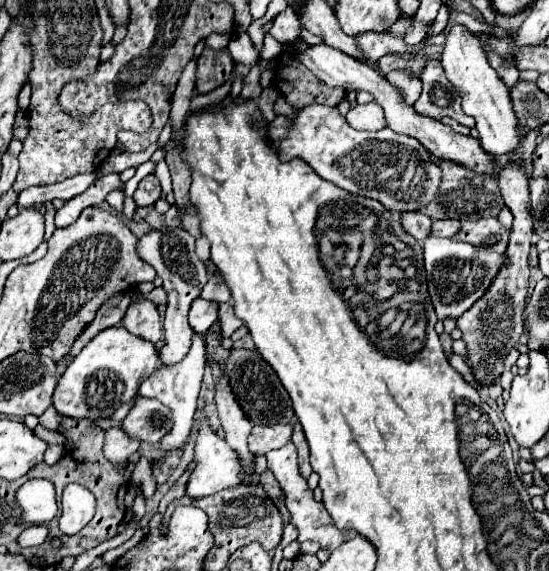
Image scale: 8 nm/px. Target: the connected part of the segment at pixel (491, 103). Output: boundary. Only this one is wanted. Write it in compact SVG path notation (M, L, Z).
M454 25L444 43L440 61L446 71L448 81L454 85L454 89L462 97L464 113L476 119L476 129L480 133L482 149L494 157L508 157L508 159L518 161L522 157L520 149L522 149L526 135L518 127L518 117L512 107L510 89L504 85L498 73L490 67L486 53L480 47L478 37L472 35L464 25Z

